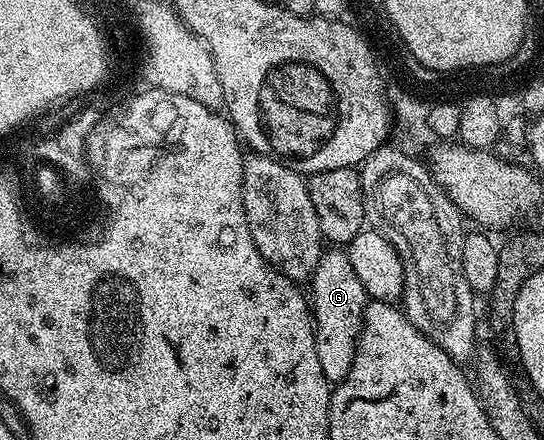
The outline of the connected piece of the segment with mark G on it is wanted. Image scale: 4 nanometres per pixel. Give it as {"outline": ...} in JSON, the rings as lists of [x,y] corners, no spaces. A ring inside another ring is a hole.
{"outline":[[[331,247],[322,254],[316,265],[315,273],[309,280],[309,304],[315,322],[315,342],[317,360],[321,362],[321,371],[329,383],[343,381],[353,367],[355,345],[359,341],[359,332],[363,330],[363,317],[368,296],[353,263],[349,263],[346,252],[339,247]]]}

